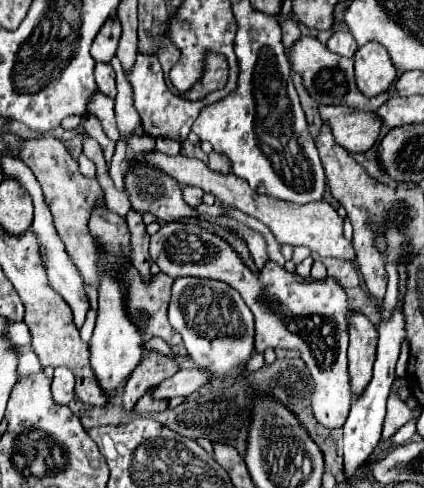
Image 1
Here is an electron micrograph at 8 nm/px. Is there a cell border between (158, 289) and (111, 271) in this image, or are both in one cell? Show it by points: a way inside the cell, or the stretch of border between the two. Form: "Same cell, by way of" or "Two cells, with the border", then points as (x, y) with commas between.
Two cells, with the border (134, 267), (129, 268), (124, 273), (124, 285), (127, 287), (128, 315), (139, 327), (145, 341)

